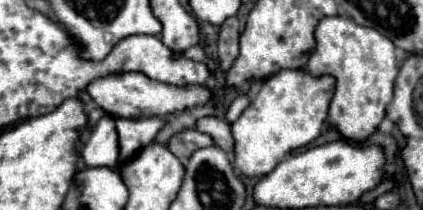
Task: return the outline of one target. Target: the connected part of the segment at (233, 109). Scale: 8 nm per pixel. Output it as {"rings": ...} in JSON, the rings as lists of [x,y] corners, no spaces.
{"rings":[[[238,95],[228,107],[225,118],[227,122],[235,122],[242,114],[243,110],[249,106],[250,100],[247,95]]]}

